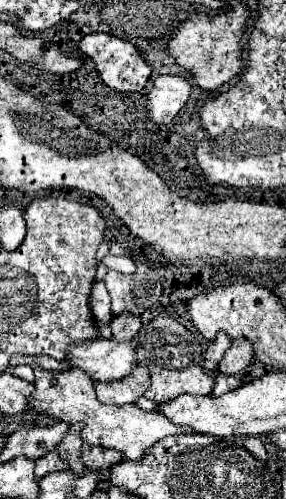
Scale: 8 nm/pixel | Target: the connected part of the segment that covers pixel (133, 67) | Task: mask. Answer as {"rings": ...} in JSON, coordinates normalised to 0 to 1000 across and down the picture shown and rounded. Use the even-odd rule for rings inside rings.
{"rings":[[[360,64],[304,68],[276,84],[276,100],[332,124],[332,136],[339,136],[360,168],[409,184],[493,184],[528,152],[528,132],[493,116],[493,104],[479,96],[465,96],[465,88],[451,88],[423,76],[402,76],[402,72],[360,68]]]}

